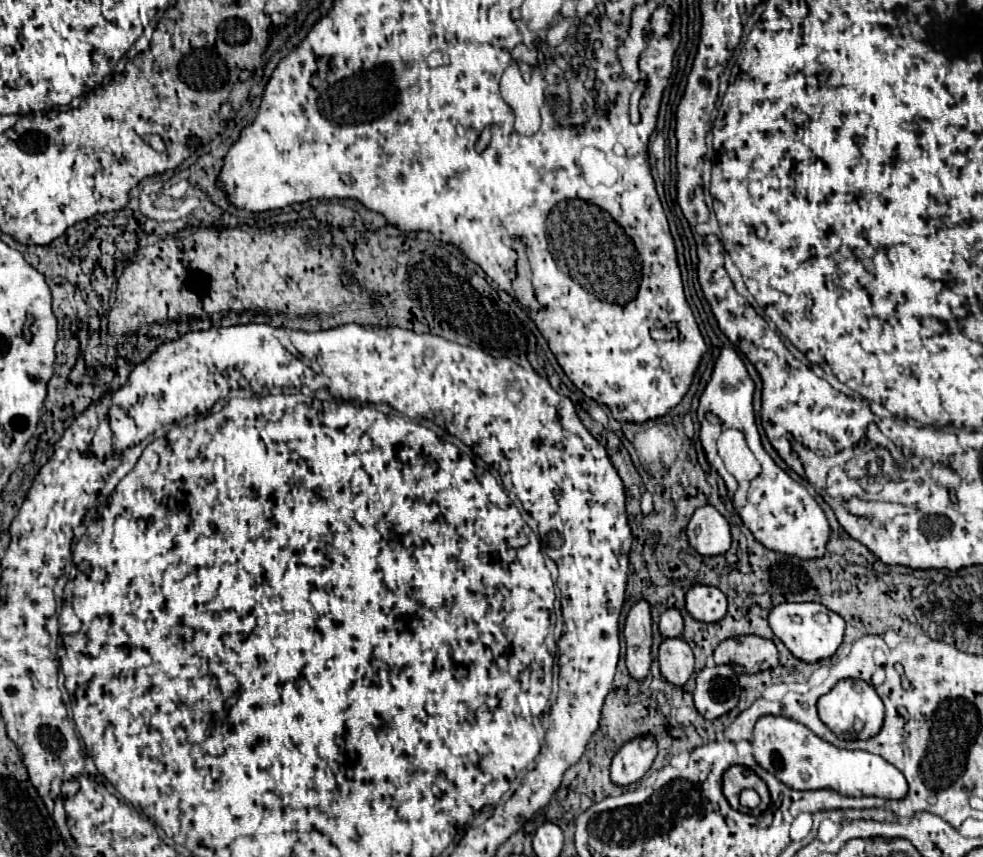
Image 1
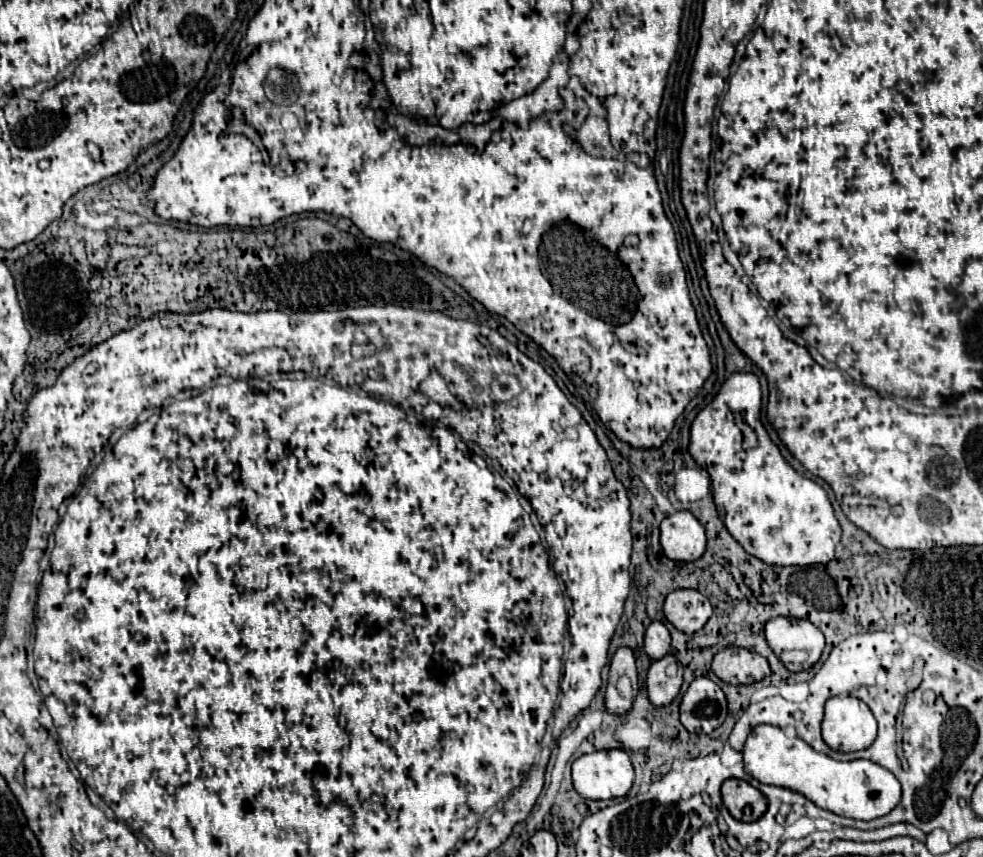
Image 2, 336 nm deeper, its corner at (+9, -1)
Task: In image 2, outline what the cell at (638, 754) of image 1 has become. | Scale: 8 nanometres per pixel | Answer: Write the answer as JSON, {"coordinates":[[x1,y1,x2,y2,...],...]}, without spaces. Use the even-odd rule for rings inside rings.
{"coordinates":[[624,749,596,751,572,763,572,781,584,799,626,797,634,781,634,769]]}

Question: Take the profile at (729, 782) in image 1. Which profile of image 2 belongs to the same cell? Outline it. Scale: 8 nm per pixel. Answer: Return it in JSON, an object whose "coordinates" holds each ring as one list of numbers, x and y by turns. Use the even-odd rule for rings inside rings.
{"coordinates":[[728,779,722,783,722,801,738,821,758,821,766,813,766,797,746,781]]}

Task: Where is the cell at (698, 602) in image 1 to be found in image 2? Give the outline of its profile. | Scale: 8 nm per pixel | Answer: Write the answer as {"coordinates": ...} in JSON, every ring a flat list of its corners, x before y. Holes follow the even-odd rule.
{"coordinates":[[676,589,664,601,666,619,682,633,700,631,712,615,712,605,706,595,694,589]]}

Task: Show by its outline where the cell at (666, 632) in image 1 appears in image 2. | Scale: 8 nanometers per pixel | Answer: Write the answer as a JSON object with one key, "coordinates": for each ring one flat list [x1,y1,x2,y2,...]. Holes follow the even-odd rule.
{"coordinates":[[652,621,650,627,646,629,644,635,644,653,652,659,658,661,670,651,670,633,660,621]]}

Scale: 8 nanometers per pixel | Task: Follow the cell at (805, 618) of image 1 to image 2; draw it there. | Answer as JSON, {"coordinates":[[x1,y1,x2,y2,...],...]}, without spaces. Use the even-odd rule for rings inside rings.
{"coordinates":[[772,619,766,623,766,639,788,671,810,669,824,649,822,631,806,619]]}

